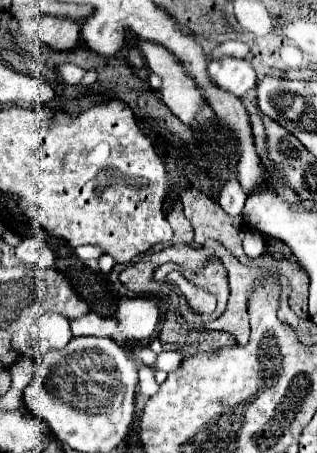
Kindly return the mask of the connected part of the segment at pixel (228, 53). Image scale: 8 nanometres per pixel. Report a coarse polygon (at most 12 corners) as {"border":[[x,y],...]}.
{"border":[[226,41],[206,57],[248,57],[248,45],[242,41]]}

